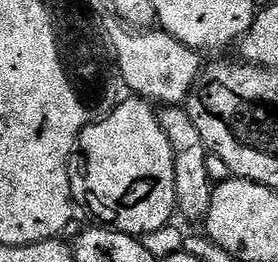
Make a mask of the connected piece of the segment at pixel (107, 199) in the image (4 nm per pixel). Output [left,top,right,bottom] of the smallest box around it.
[73,98,177,238]

